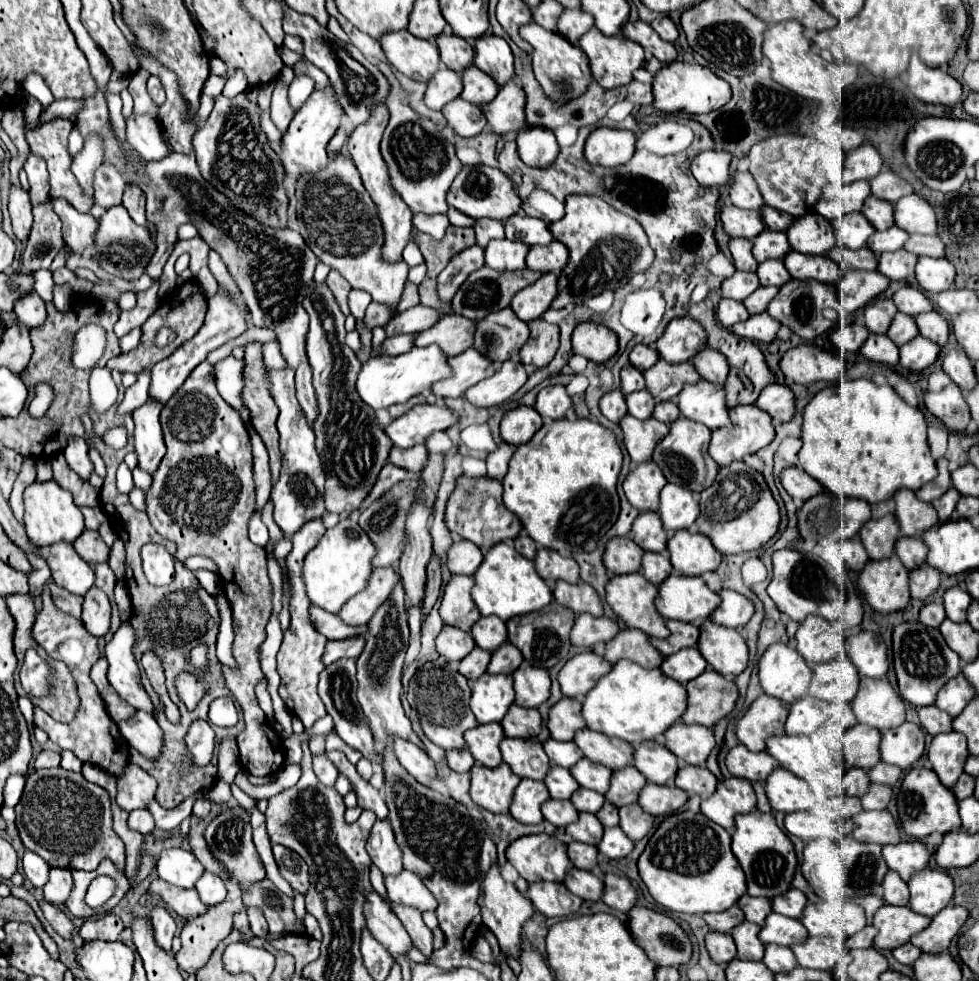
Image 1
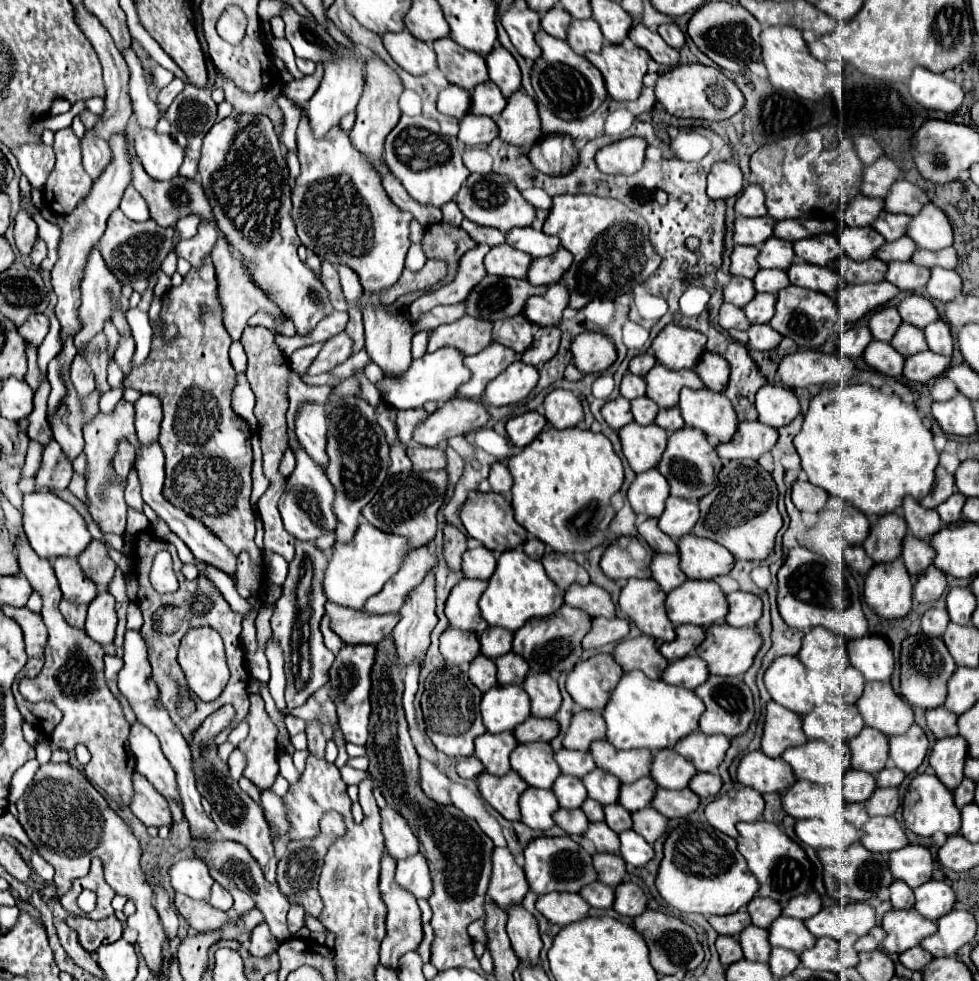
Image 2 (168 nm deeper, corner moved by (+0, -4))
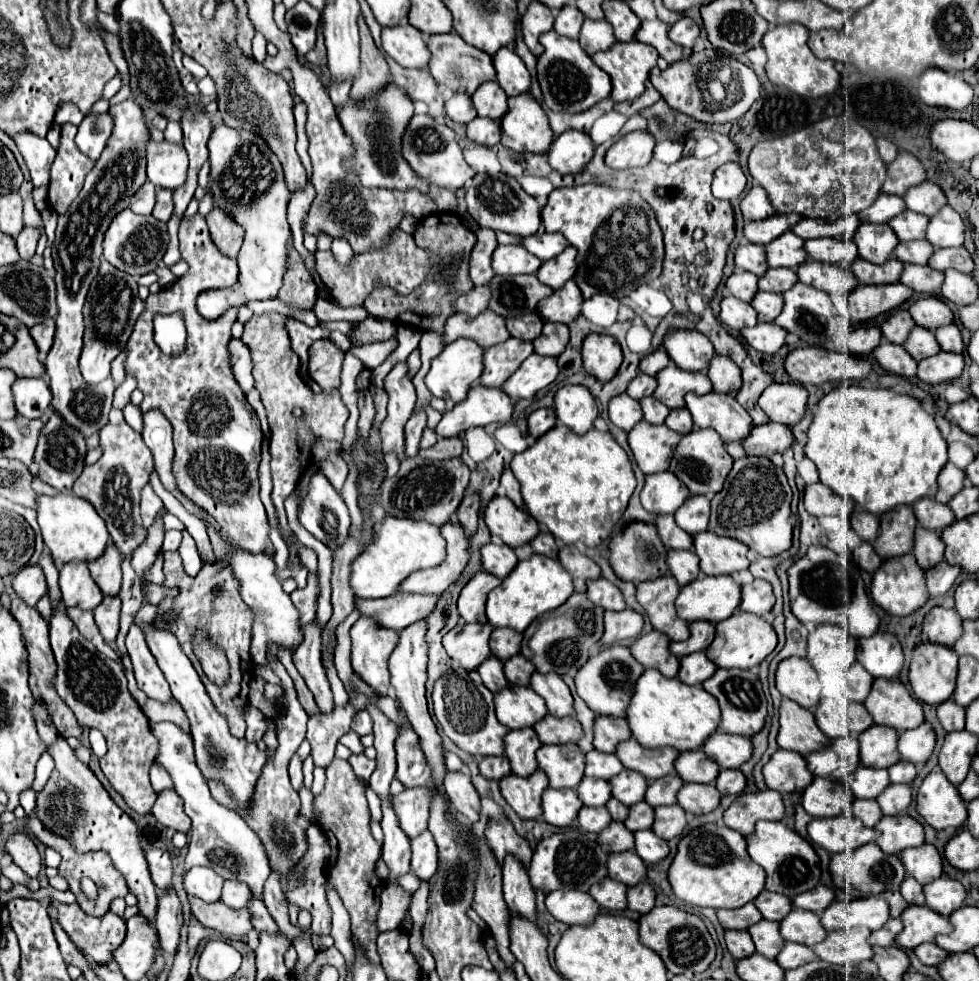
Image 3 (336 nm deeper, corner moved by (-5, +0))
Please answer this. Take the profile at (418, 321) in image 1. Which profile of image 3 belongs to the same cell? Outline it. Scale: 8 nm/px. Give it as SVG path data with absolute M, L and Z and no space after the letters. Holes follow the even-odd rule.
M475 287L473 291L461 295L455 301L455 307L457 307L457 311L467 313L471 317L483 313L489 307L489 287Z

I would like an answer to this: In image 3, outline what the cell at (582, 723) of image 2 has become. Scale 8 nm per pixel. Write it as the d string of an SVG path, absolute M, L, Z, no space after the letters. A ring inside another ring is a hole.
M599 715L595 721L595 749L603 753L615 753L617 743L631 739L631 731L625 719Z

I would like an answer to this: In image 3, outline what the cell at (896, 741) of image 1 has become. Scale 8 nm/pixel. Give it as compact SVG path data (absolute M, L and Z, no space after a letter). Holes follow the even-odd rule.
M927 721L917 729L909 729L899 735L899 753L905 761L925 763L931 757L933 749L935 749L935 733Z

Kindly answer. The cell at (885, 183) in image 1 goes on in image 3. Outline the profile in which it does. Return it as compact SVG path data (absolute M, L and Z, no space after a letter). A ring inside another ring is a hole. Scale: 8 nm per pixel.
M925 181L917 187L911 187L903 199L907 203L907 209L921 213L921 215L927 215L927 217L933 217L937 211L941 211L941 207L947 205L947 197L941 191L941 187L931 183L931 181Z

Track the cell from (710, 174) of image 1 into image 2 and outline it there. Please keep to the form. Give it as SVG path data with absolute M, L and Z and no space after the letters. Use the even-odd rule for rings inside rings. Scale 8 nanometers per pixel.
M718 161L708 173L708 197L728 199L742 191L742 171L736 161Z

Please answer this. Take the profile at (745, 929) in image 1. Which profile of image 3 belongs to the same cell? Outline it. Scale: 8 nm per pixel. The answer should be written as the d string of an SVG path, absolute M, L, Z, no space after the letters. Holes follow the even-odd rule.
M761 919L759 923L755 923L753 927L749 927L749 933L753 937L753 943L757 947L757 953L775 959L779 955L779 951L783 949L783 939L779 933L779 923L775 921L767 921Z

